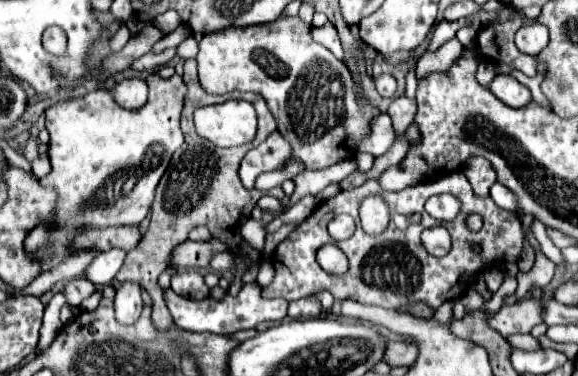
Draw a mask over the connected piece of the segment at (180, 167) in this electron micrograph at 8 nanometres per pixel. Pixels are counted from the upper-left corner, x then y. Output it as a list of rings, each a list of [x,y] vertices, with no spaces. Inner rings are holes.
[[[189,58],[185,62],[185,74],[183,80],[189,88],[187,96],[185,96],[185,108],[181,114],[181,130],[185,134],[185,144],[173,154],[171,164],[165,172],[165,176],[161,178],[159,186],[157,186],[157,194],[155,194],[155,202],[151,208],[151,224],[149,230],[145,232],[143,240],[137,244],[135,250],[127,252],[125,256],[125,266],[121,266],[121,270],[115,276],[115,282],[123,284],[123,282],[137,282],[143,290],[149,292],[151,300],[153,300],[153,316],[155,320],[165,320],[165,328],[169,328],[173,324],[171,314],[167,312],[167,306],[163,304],[161,308],[161,294],[163,290],[157,284],[159,274],[167,268],[167,256],[173,252],[175,246],[179,246],[181,242],[187,240],[187,234],[191,232],[191,228],[205,224],[209,226],[211,236],[219,236],[225,244],[229,244],[229,250],[241,258],[247,256],[251,260],[251,266],[255,266],[259,262],[259,252],[255,252],[251,246],[245,244],[245,240],[239,234],[239,248],[237,248],[237,222],[239,222],[239,230],[241,226],[251,218],[251,210],[253,210],[253,196],[255,196],[255,204],[267,192],[261,190],[245,190],[237,168],[241,158],[245,156],[247,150],[259,146],[271,132],[277,130],[275,118],[271,116],[265,100],[259,94],[251,94],[251,92],[231,92],[225,96],[211,96],[205,94],[199,80],[197,80],[197,61],[195,58]],[[225,100],[247,100],[255,106],[257,116],[259,116],[259,130],[257,130],[257,138],[247,144],[247,146],[237,146],[237,148],[213,148],[213,144],[203,144],[203,138],[195,132],[193,126],[193,112],[195,108],[201,106],[209,106],[211,102],[225,102]],[[223,210],[225,210],[225,222],[223,222]]]

